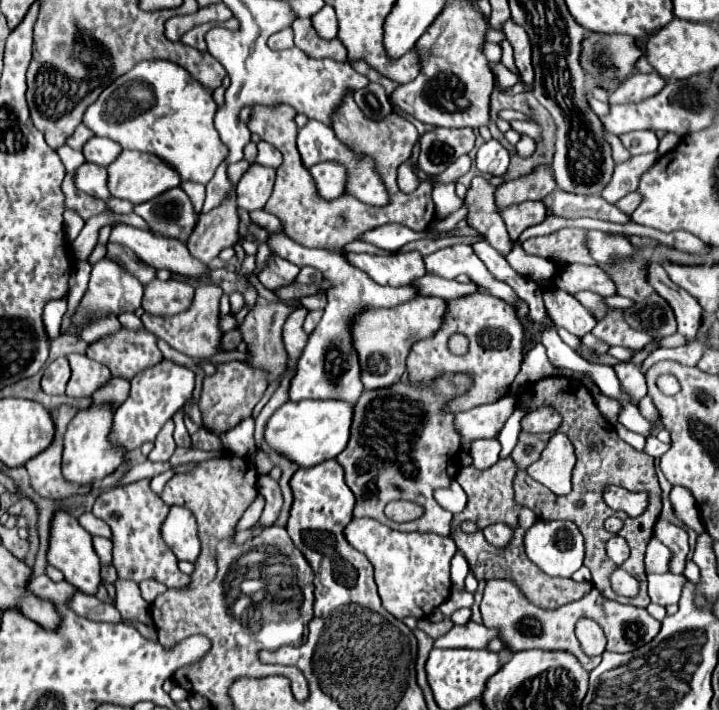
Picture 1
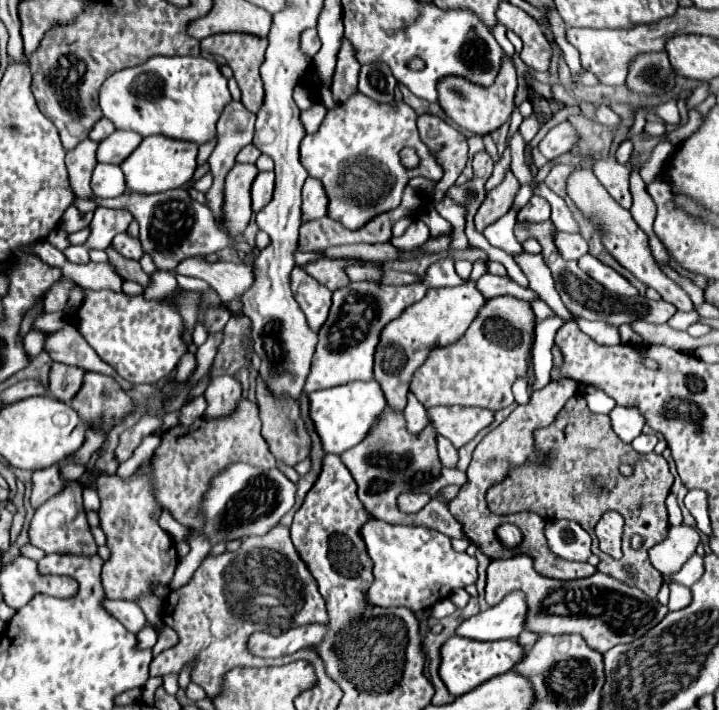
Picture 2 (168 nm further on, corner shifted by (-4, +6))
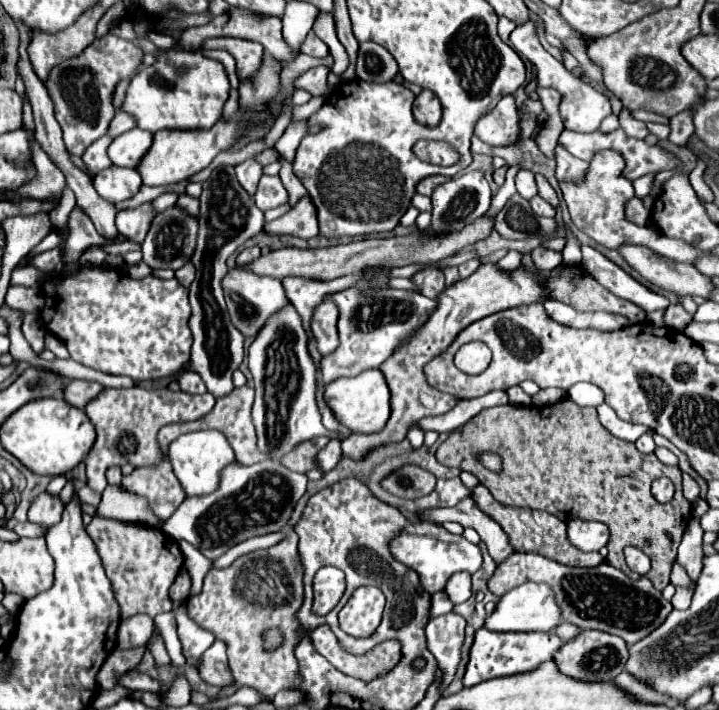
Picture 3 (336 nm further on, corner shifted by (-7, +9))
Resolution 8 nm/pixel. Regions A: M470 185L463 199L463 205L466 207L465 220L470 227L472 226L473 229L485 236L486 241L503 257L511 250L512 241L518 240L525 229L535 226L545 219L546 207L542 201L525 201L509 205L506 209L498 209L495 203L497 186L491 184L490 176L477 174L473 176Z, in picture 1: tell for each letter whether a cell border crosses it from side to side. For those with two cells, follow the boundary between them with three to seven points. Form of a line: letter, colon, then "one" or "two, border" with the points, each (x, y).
A: two, border (499, 209), (500, 217), (512, 240)

